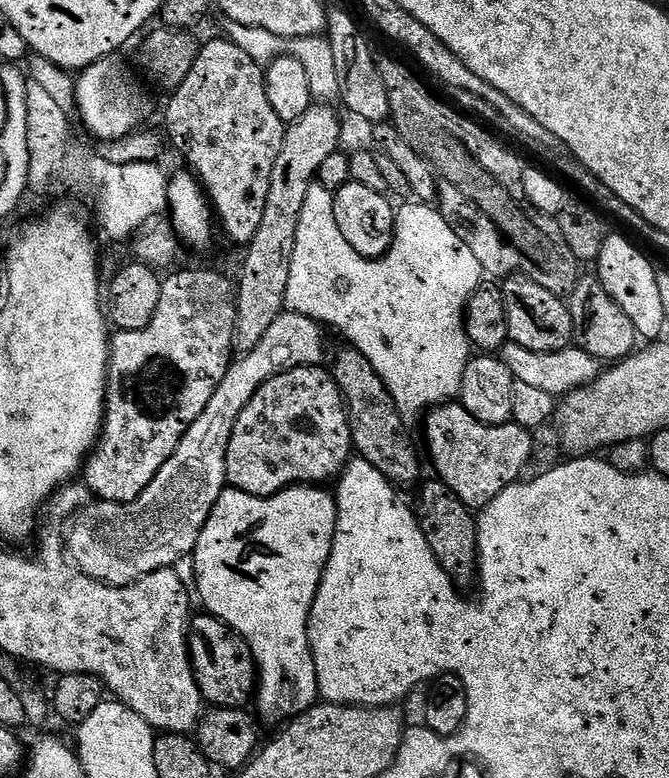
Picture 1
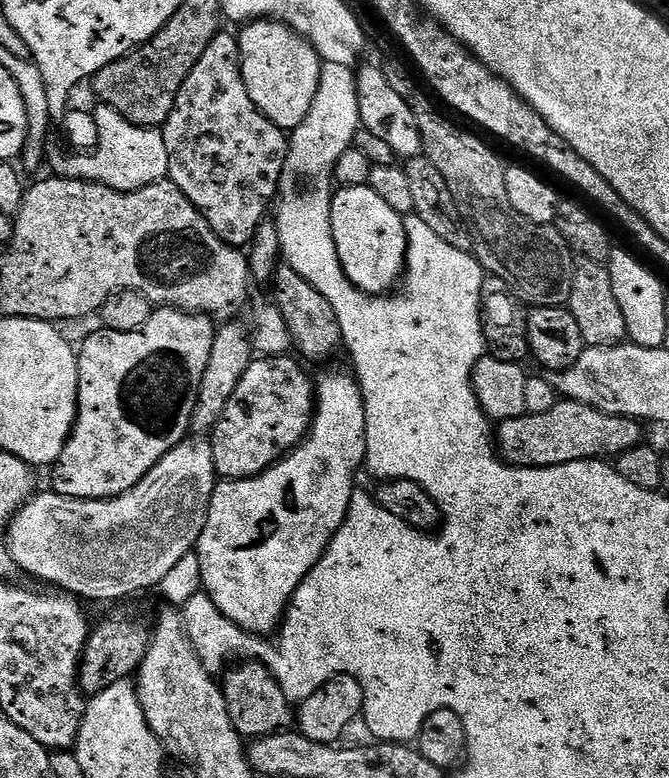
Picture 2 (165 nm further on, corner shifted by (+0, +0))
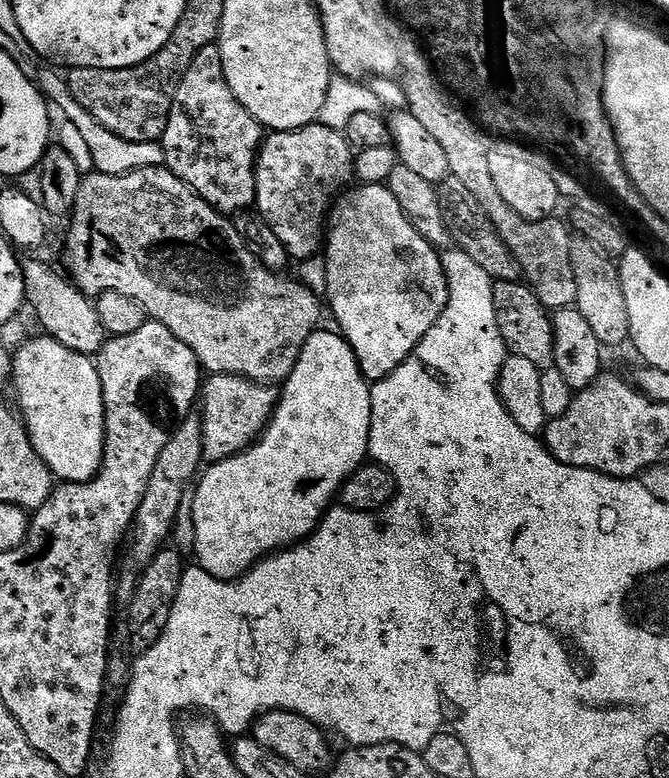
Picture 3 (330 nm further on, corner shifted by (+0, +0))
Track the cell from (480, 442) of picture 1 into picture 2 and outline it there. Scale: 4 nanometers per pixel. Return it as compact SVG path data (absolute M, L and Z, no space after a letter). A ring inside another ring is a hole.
M561 399L546 414L525 414L513 420L499 421L494 432L498 452L510 464L520 468L549 468L579 460L615 458L621 452L642 444L642 424L625 416L611 416L577 400Z

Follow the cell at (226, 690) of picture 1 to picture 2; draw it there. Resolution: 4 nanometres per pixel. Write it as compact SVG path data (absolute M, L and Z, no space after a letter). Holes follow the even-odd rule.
M259 662L233 663L223 673L222 687L230 722L234 722L234 730L238 730L241 738L269 736L293 727L293 701L286 698L282 686L272 677L272 671L265 664Z

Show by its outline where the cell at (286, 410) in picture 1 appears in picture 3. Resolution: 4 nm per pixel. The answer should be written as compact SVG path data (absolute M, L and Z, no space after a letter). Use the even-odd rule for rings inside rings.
M209 375L202 384L202 438L205 461L214 465L251 448L267 428L268 421L276 415L277 403L278 392L273 385L255 384L245 376Z

